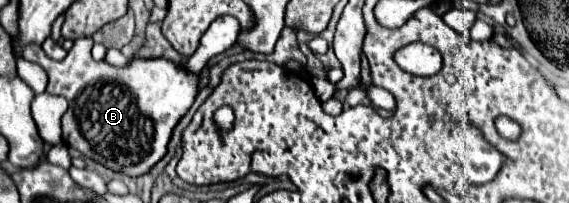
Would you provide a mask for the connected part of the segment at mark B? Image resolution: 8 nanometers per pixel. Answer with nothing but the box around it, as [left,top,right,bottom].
[21,39,199,177]

